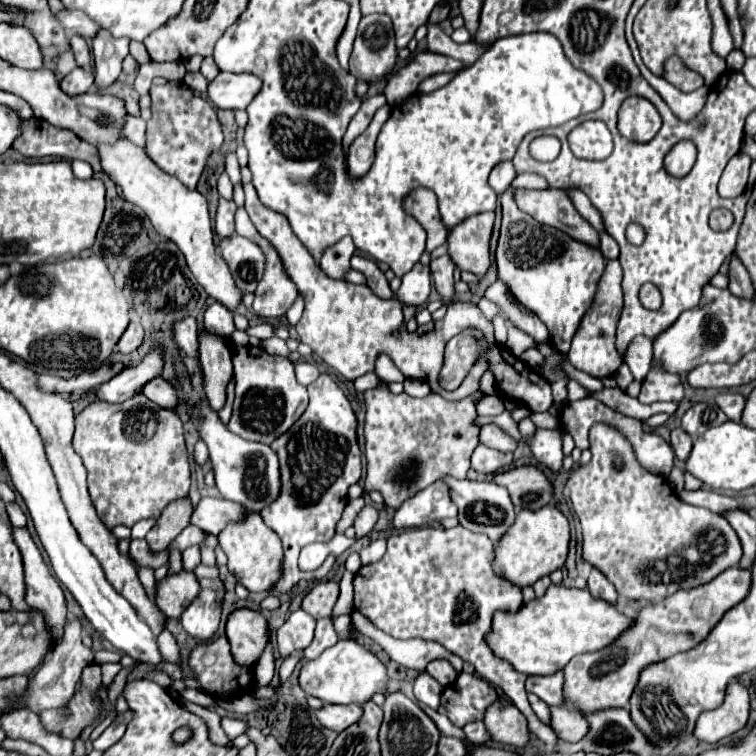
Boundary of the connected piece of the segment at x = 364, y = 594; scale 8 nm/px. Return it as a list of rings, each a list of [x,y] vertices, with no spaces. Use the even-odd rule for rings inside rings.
[[[427,526],[405,530],[387,540],[387,552],[379,562],[359,568],[353,578],[353,606],[393,638],[433,640],[463,662],[471,662],[479,676],[499,686],[525,714],[529,730],[547,746],[555,746],[557,734],[539,722],[527,702],[527,676],[517,672],[507,660],[495,656],[485,640],[491,632],[495,612],[519,612],[523,604],[521,590],[493,574],[491,556],[493,542],[489,536],[469,532],[461,526],[449,530]]]

